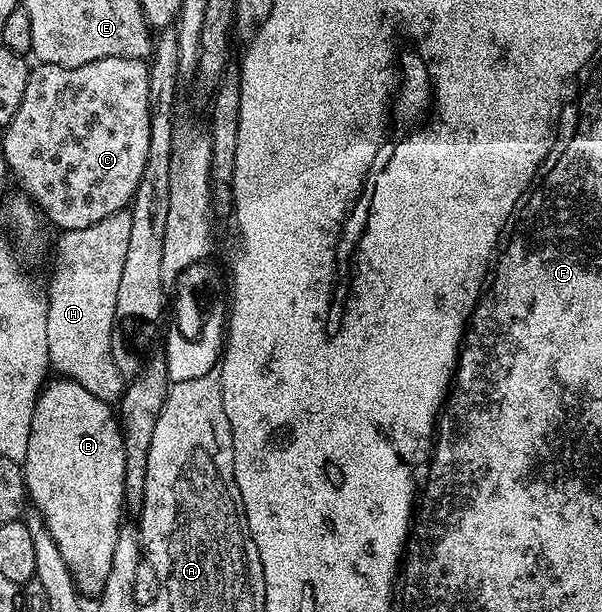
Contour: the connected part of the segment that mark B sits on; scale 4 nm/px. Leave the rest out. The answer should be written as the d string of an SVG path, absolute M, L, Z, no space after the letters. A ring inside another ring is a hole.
M53 376L41 388L41 394L35 404L35 416L31 416L31 437L27 440L27 456L23 463L25 483L29 489L32 505L39 511L41 519L47 524L59 552L63 552L63 560L67 560L67 568L73 574L73 583L82 595L100 595L103 584L107 580L107 572L111 572L111 552L115 552L115 540L119 536L123 525L121 509L126 509L125 501L125 445L121 435L121 424L114 407L108 402L97 399L82 384L62 376Z

